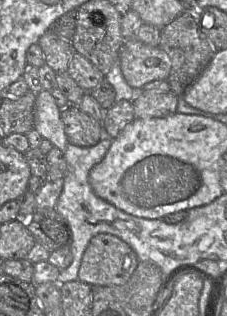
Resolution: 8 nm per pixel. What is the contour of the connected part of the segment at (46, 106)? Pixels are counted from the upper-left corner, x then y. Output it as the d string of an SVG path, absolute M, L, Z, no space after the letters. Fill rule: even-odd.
M42 90L36 95L34 129L54 147L63 152L66 150L68 140L61 119L61 110L47 90Z

